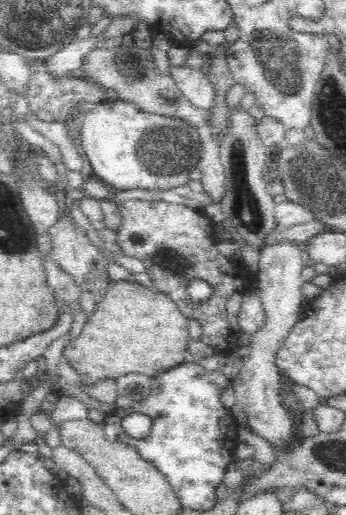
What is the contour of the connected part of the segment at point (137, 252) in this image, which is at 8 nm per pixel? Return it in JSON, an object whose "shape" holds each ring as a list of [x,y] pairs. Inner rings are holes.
{"shape":[[[142,199],[125,200],[118,204],[121,224],[114,230],[116,247],[121,254],[139,259],[153,281],[154,290],[169,297],[186,318],[199,321],[203,334],[200,341],[215,351],[226,350],[237,340],[228,324],[227,298],[236,291],[248,288],[247,272],[231,266],[230,259],[221,255],[215,247],[216,226],[201,210],[187,205]],[[189,280],[207,280],[214,287],[214,296],[207,303],[197,304],[187,295]]]}

